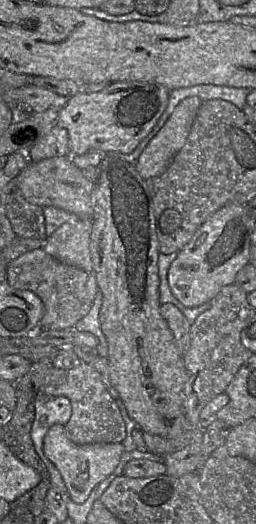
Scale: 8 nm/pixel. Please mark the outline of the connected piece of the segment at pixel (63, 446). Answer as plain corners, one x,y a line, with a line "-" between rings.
52,425
44,438
44,453
62,475
72,500
85,503
97,486
108,478
120,463
125,452
122,443
97,443
77,445
67,438
65,426

